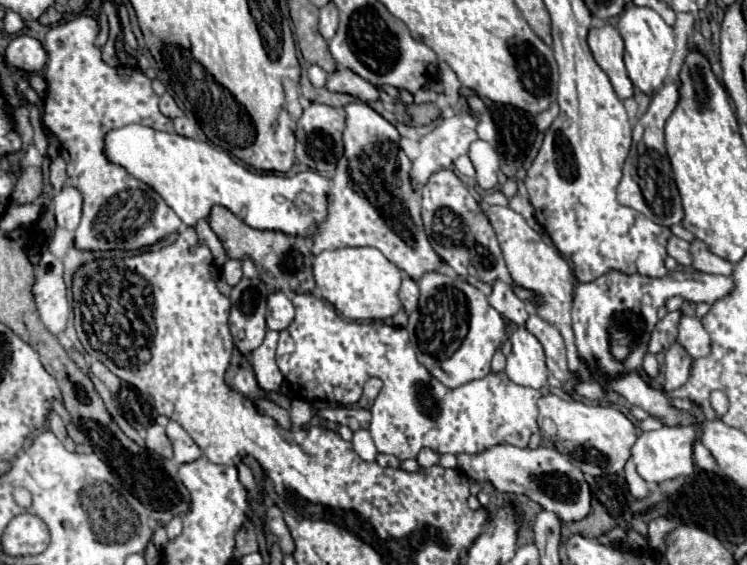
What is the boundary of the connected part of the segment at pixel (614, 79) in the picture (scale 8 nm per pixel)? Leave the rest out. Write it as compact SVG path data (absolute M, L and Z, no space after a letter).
M604 25L600 29L590 29L588 33L588 45L596 59L596 63L602 67L602 71L610 77L610 83L620 99L628 99L634 95L634 85L630 83L630 77L626 73L622 55L624 55L624 41L616 27Z

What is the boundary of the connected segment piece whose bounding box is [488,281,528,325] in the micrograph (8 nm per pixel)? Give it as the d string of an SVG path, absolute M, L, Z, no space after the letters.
M496 281L496 283L492 285L492 289L494 289L494 291L492 291L492 295L488 297L490 305L492 305L502 317L510 319L512 323L524 325L526 319L528 319L526 303L520 301L520 299L512 293L512 289L510 289L506 283L502 283L502 281Z

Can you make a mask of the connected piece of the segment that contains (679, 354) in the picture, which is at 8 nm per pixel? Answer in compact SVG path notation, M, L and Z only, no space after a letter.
M674 343L666 351L666 367L664 367L664 377L666 377L664 391L666 393L682 387L688 381L690 365L692 365L692 357L678 343Z

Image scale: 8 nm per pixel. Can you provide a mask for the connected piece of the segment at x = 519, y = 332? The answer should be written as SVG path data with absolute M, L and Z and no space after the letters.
M518 327L510 335L512 353L508 355L506 363L506 375L516 385L532 387L532 389L544 389L548 387L548 371L544 363L544 351L542 345L526 327Z

